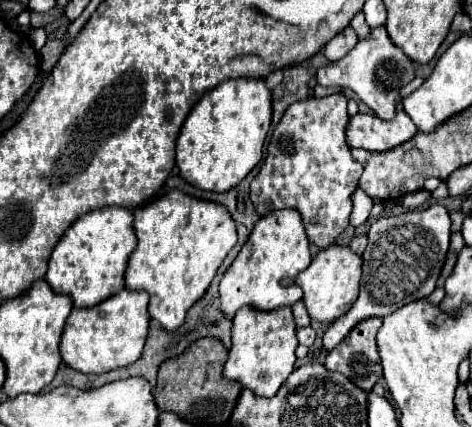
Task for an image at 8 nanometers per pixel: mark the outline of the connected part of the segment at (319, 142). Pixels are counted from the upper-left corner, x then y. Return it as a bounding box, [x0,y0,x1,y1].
[250,94,362,248]

